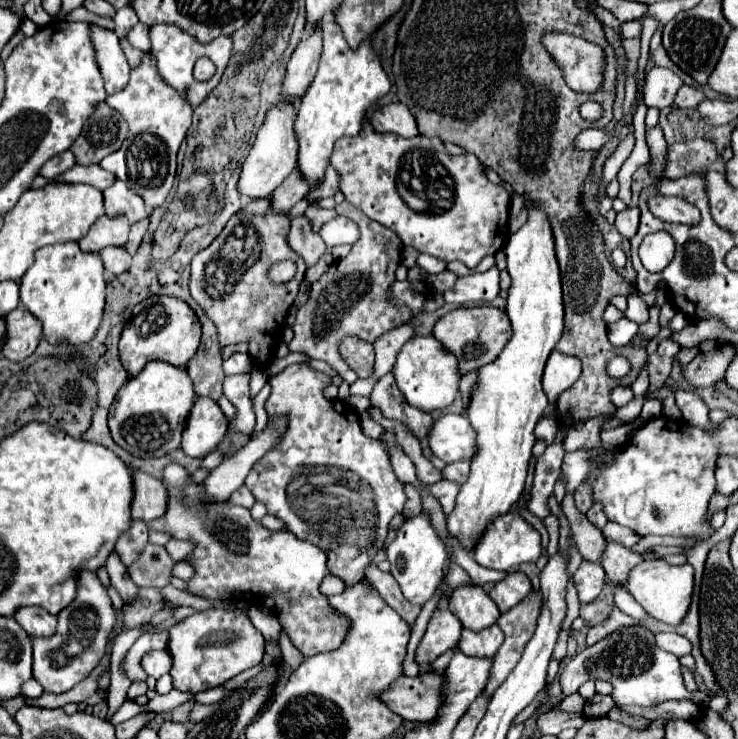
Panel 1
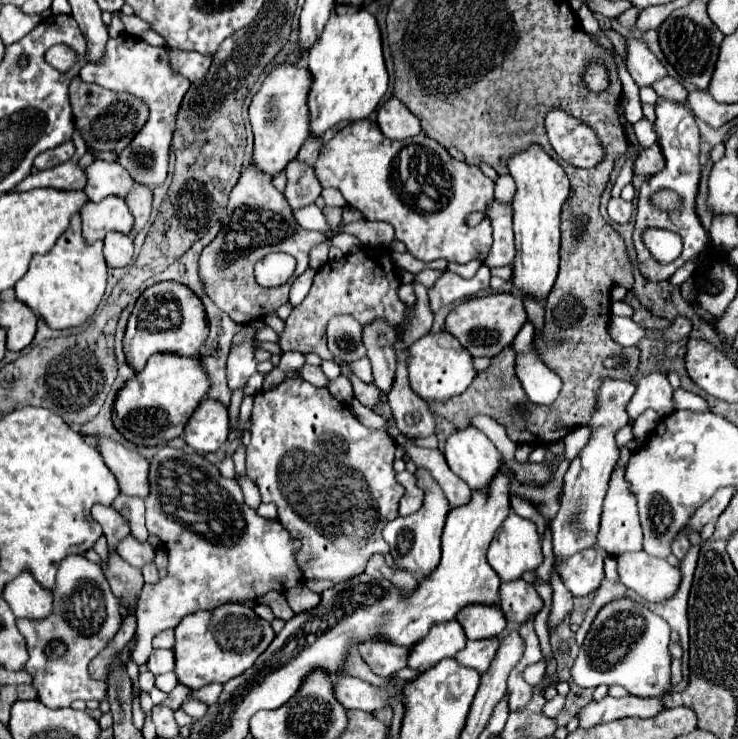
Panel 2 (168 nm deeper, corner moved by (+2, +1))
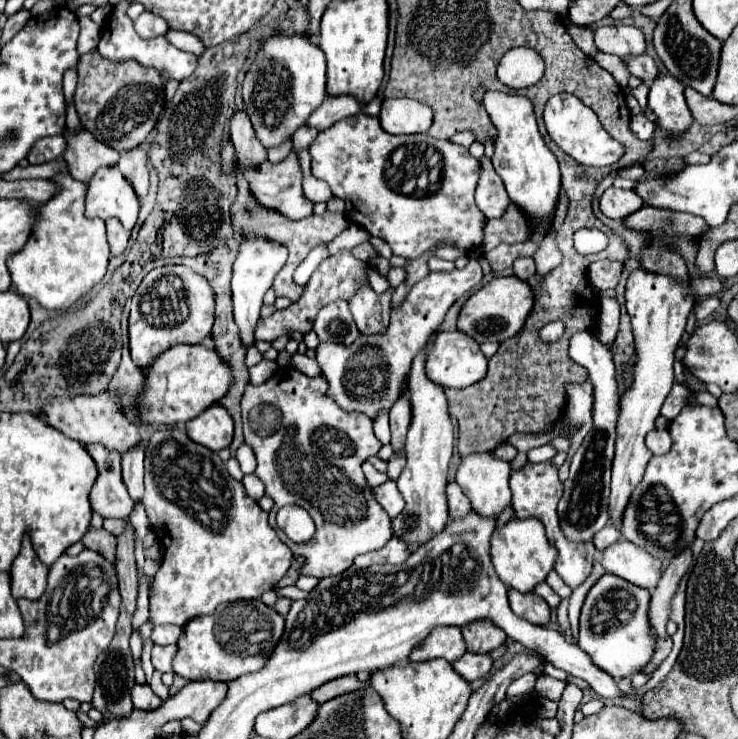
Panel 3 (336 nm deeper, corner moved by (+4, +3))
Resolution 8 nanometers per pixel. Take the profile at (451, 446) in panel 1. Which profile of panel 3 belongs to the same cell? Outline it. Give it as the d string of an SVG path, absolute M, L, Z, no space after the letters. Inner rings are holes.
M472 452L468 456L462 456L458 472L456 472L456 482L464 490L464 494L470 498L472 508L482 514L482 516L498 516L508 504L510 504L510 464L506 460L496 458L492 452Z

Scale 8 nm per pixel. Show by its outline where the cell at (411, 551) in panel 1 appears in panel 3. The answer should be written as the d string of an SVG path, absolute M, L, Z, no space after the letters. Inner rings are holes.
M426 348L420 350L420 356L414 358L412 368L410 368L410 378L408 378L408 392L410 392L410 402L412 402L412 424L408 430L408 438L406 438L406 458L408 464L402 470L400 478L398 478L398 490L402 492L406 506L404 510L392 518L392 532L398 540L406 542L408 546L422 546L424 542L432 540L436 534L440 534L444 530L444 526L448 524L450 516L448 516L448 502L446 502L446 484L448 484L448 464L452 458L452 448L454 448L454 428L450 422L450 414L448 414L448 404L444 398L444 390L440 384L428 380L426 372L424 372L424 352Z

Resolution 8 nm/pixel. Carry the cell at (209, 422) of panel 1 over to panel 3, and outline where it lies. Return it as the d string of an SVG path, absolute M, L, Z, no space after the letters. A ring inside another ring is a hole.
M212 404L200 416L186 422L184 428L192 442L204 444L206 448L210 448L214 452L230 446L232 436L234 436L232 416L220 404Z

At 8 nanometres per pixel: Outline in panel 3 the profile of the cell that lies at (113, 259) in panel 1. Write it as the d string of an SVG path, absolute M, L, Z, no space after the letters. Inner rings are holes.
M108 218L106 230L108 230L108 244L110 244L112 256L120 256L128 246L130 232L124 230L124 226L120 226L120 222L116 218Z

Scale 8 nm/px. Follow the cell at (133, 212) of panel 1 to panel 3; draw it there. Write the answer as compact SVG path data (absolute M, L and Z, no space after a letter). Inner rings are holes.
M64 130L64 136L68 138L68 150L64 154L64 160L68 162L68 172L74 180L90 184L98 168L118 164L120 154L92 138L88 130L82 130L78 134L68 134Z

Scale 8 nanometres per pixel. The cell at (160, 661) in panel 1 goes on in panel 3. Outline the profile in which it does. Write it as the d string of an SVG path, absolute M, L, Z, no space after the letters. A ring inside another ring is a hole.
M154 646L152 648L152 664L158 672L172 672L172 658L176 654L176 646Z

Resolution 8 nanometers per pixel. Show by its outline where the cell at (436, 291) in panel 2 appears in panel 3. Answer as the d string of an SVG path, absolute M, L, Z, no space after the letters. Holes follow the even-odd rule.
M472 256L466 268L462 270L454 268L452 272L430 272L414 284L402 308L392 310L388 334L382 334L380 338L360 336L358 342L354 342L348 348L320 342L320 346L316 348L316 360L330 386L328 390L332 398L336 398L340 408L364 412L370 418L374 418L380 408L390 408L402 390L404 374L408 374L414 356L420 352L420 348L426 344L432 332L442 324L448 308L462 294L476 288L482 282L482 278L484 274L480 268L480 260L476 256Z

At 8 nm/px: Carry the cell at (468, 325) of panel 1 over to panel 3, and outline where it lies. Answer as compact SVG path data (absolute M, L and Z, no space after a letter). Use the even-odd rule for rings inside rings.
M516 276L510 278L494 278L486 286L482 286L478 292L474 292L462 306L458 314L458 330L474 338L478 344L484 342L504 342L512 338L526 322L530 310L534 306L532 290L526 282L518 280Z

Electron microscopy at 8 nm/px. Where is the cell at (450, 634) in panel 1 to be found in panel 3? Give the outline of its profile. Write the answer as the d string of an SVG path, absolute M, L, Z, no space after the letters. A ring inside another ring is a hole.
M440 626L412 650L412 662L426 662L434 658L444 658L448 662L456 662L466 652L466 642L462 638L460 628L456 626Z

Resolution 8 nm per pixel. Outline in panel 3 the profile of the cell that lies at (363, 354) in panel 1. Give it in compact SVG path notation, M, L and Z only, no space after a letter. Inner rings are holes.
M332 302L320 310L314 322L314 332L318 334L320 342L338 342L342 346L350 346L358 338L358 330L354 318L350 314L348 302Z

